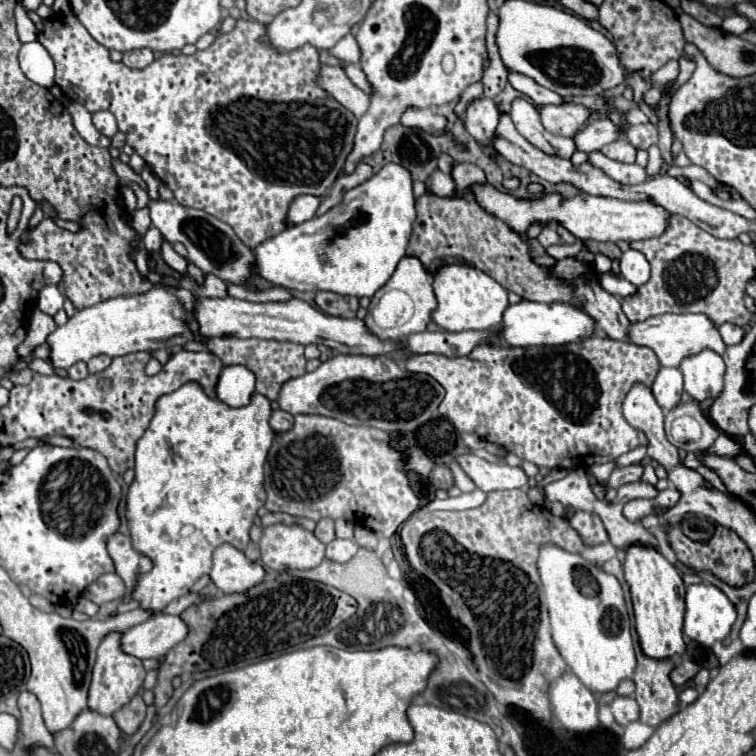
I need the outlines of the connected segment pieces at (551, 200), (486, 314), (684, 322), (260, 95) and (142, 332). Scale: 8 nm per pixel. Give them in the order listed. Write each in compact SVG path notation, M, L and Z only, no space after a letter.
M472 184L470 192L476 202L492 216L500 218L514 232L526 232L530 224L560 224L578 240L598 240L598 242L618 242L618 240L646 240L660 236L668 226L668 212L662 206L652 202L622 202L616 198L600 198L590 194L576 194L572 198L564 198L556 192L544 194L542 198L516 198L508 192L496 190L492 184Z
M464 264L442 266L434 274L434 294L438 300L438 308L432 314L432 320L448 330L448 332L462 332L462 330L490 330L500 326L504 310L508 304L508 292L502 288L494 278Z
M660 314L660 316L652 316L648 320L636 322L630 326L628 330L628 340L636 346L646 346L650 348L660 366L680 366L682 358L696 354L704 348L714 350L716 354L724 354L726 344L722 342L718 330L712 326L712 322L708 322L708 318L704 318L704 314Z
M70 14L70 16L54 16L50 20L44 22L42 32L38 34L38 42L48 50L48 54L54 60L56 66L56 84L62 88L64 96L68 100L74 100L78 104L82 104L88 112L94 110L108 110L116 116L118 120L118 128L120 132L126 134L128 144L152 166L152 170L156 172L156 176L174 192L174 198L178 204L188 206L188 208L198 208L204 210L208 214L212 214L214 218L226 222L232 226L232 230L236 232L236 236L246 244L246 246L258 246L260 242L280 234L280 226L282 230L284 226L284 214L292 202L292 198L300 196L300 194L316 194L316 196L324 196L328 192L328 188L334 184L338 172L344 166L344 158L350 154L352 150L352 140L356 134L356 116L350 114L346 108L342 108L334 98L328 98L328 94L324 94L324 90L320 90L314 82L320 62L318 62L318 50L314 46L302 46L300 50L294 50L292 54L276 54L272 50L272 46L268 46L268 42L264 42L264 24L254 22L254 20L238 20L234 30L228 34L220 34L210 48L206 50L198 50L192 56L184 56L184 54L164 54L160 58L156 58L148 68L144 70L132 70L124 64L116 64L110 60L108 50L98 44L88 30L80 24L80 20Z
M152 288L146 294L110 298L96 306L78 310L64 326L58 326L50 336L52 362L56 368L68 369L78 360L88 362L94 356L126 356L130 352L156 352L162 348L180 346L192 340L192 332L186 324L186 312L178 298L164 290Z

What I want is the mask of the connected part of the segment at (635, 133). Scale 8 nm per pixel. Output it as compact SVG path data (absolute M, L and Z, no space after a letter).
M648 122L648 124L640 124L640 126L630 126L626 132L626 138L634 148L648 150L652 144L658 142L658 132L656 132L656 126L652 122Z

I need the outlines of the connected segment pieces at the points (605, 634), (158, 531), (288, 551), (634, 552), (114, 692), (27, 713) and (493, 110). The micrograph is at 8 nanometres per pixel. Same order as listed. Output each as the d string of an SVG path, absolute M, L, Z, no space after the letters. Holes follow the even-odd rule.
M554 544L540 546L538 572L550 608L552 638L562 658L588 690L616 690L616 686L630 678L636 668L630 618L620 582L580 554Z
M194 382L184 384L180 390L176 390L176 392L172 392L172 394L166 394L166 396L162 396L162 398L156 402L156 414L154 414L154 418L152 418L152 428L146 430L144 442L146 442L146 446L156 446L156 444L160 446L160 442L164 442L164 438L166 438L172 456L168 456L170 460L160 460L160 458L166 458L166 456L158 456L158 464L156 464L156 454L144 454L144 456L142 456L142 454L140 454L140 446L136 448L136 454L138 454L138 458L140 458L140 460L138 460L138 466L140 466L140 468L134 468L134 470L136 470L136 478L134 478L130 490L128 490L128 502L126 502L126 518L128 518L128 528L130 528L132 540L130 540L130 536L124 536L124 534L120 534L120 532L116 532L112 538L108 538L108 554L110 554L112 560L114 560L116 574L124 580L124 584L126 584L128 588L134 588L134 586L136 586L136 588L134 588L134 600L140 600L142 608L152 610L154 614L158 614L170 600L176 600L176 598L188 594L190 588L192 588L202 576L206 576L206 574L210 572L212 550L214 550L216 546L228 542L228 544L232 544L232 546L238 546L238 550L246 550L246 546L248 546L248 542L250 542L248 530L250 530L250 526L252 526L252 518L256 516L258 508L266 502L266 492L264 492L264 488L262 488L264 462L266 462L266 454L268 454L268 448L270 448L270 444L272 444L272 438L274 438L274 430L272 430L270 424L268 424L270 412L272 412L270 402L268 402L268 398L264 398L262 394L254 394L254 396L252 396L252 402L250 402L248 406L230 408L230 406L226 406L226 404L220 402L220 400L208 398L208 396L204 394L204 390L202 390L198 384L194 384ZM146 464L150 464L150 466L154 466L154 464L156 464L156 466L162 466L162 470L166 470L166 474L148 474L148 466L146 466Z
M272 524L260 540L262 564L272 570L310 570L324 560L326 544L298 524Z
M630 546L626 550L624 574L632 594L636 632L642 652L652 660L666 660L674 658L676 654L684 654L686 644L682 638L682 624L686 612L686 586L676 568L658 550L646 546Z
M108 634L98 648L98 658L94 664L92 684L88 692L88 710L98 712L102 716L112 716L114 712L118 712L122 706L130 702L130 698L142 686L144 676L146 670L142 668L142 660L132 658L120 650L120 634Z
M22 692L18 698L18 708L22 712L20 718L20 744L24 750L32 750L36 746L44 746L48 750L56 750L52 734L48 734L42 714L40 714L40 702L34 694Z
M474 100L468 106L464 128L472 134L472 138L480 146L492 146L492 140L496 136L496 126L500 122L500 110L494 104L494 100Z

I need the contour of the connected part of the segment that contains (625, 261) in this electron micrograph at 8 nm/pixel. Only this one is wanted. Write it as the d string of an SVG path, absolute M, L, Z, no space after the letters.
M626 250L620 258L620 272L622 278L632 282L634 286L642 286L650 280L650 264L644 254L636 250Z

